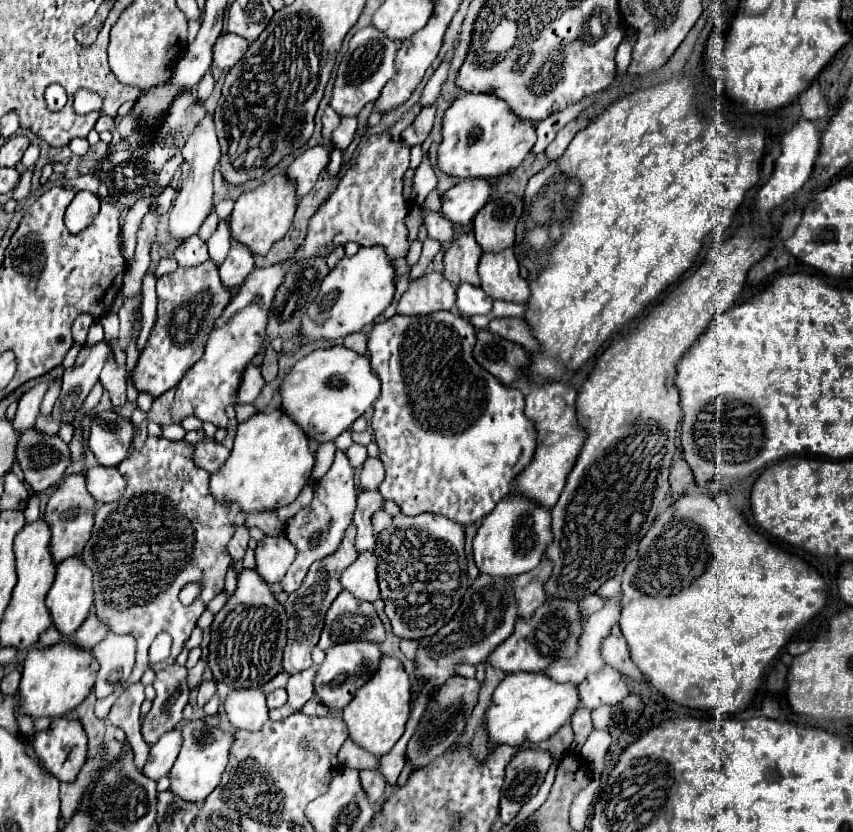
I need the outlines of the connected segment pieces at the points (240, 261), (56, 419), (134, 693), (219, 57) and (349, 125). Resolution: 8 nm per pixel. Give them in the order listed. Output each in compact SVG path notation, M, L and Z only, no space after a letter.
M232 245L226 261L220 267L222 283L230 289L244 283L248 273L254 269L254 257L250 251L246 251L242 245Z
M106 339L96 345L88 345L88 343L82 345L74 367L66 369L62 375L62 391L54 403L52 419L50 421L38 419L36 421L38 429L54 435L58 433L60 421L72 423L76 411L80 409L80 405L96 385L100 371L110 357L110 347L112 347L112 341L106 341Z
M132 683L128 685L122 695L112 705L106 721L120 727L126 733L126 741L134 749L134 765L142 773L146 765L146 757L150 753L150 745L146 745L140 733L140 703L144 701L144 685Z
M226 33L220 35L214 45L214 65L218 65L222 71L230 71L246 53L248 41L244 37Z
M344 117L342 123L340 123L340 127L334 131L332 145L338 147L338 149L346 149L352 143L356 127L358 127L358 119L356 117Z

